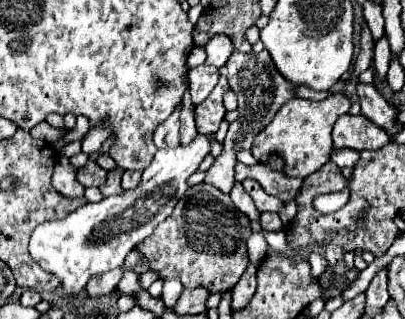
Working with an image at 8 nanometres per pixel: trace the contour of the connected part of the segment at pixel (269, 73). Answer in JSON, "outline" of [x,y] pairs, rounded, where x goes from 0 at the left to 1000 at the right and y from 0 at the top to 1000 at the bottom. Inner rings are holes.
{"outline":[[[644,157],[640,169],[595,169],[595,163],[575,163],[565,194],[541,219],[546,238],[556,238],[565,251],[570,282],[585,295],[590,313],[590,364],[575,389],[565,389],[565,414],[560,433],[551,445],[551,476],[531,495],[531,514],[511,533],[511,558],[506,577],[521,577],[531,589],[541,589],[551,608],[565,608],[580,564],[575,564],[575,520],[585,514],[585,476],[590,470],[615,470],[625,451],[625,433],[674,376],[674,364],[684,357],[684,345],[719,307],[728,307],[728,270],[719,257],[709,257],[694,226],[679,213],[669,176],[659,157]]]}

